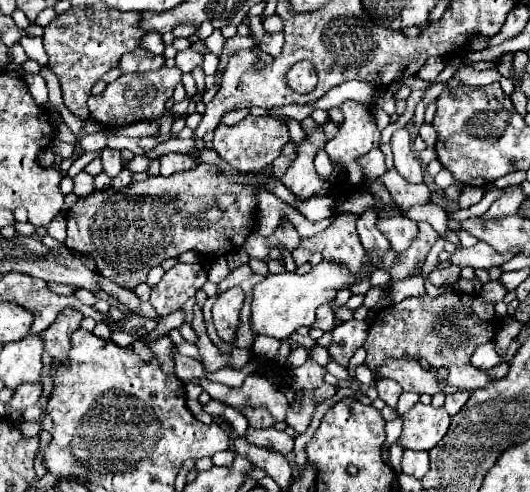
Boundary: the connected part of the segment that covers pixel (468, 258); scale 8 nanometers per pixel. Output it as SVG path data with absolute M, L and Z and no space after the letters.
M479 241L473 247L459 247L451 253L451 265L457 267L499 267L505 261L509 261L513 255L499 255L491 245L485 245L483 241Z

